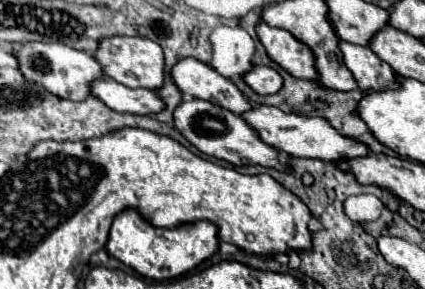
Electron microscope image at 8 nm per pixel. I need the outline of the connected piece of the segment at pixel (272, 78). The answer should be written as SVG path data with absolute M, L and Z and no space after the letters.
M255 66L243 78L257 94L277 94L283 88L283 76L269 66Z

